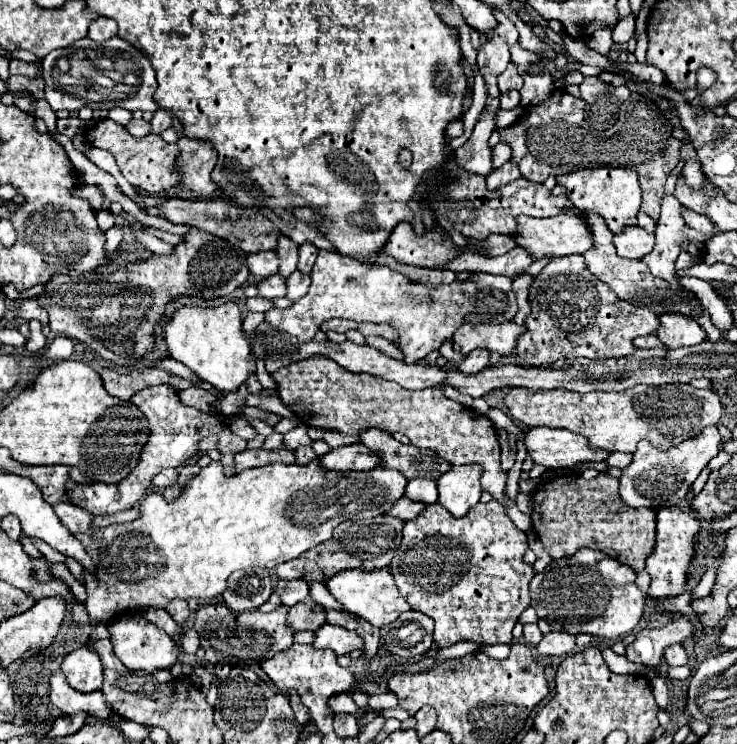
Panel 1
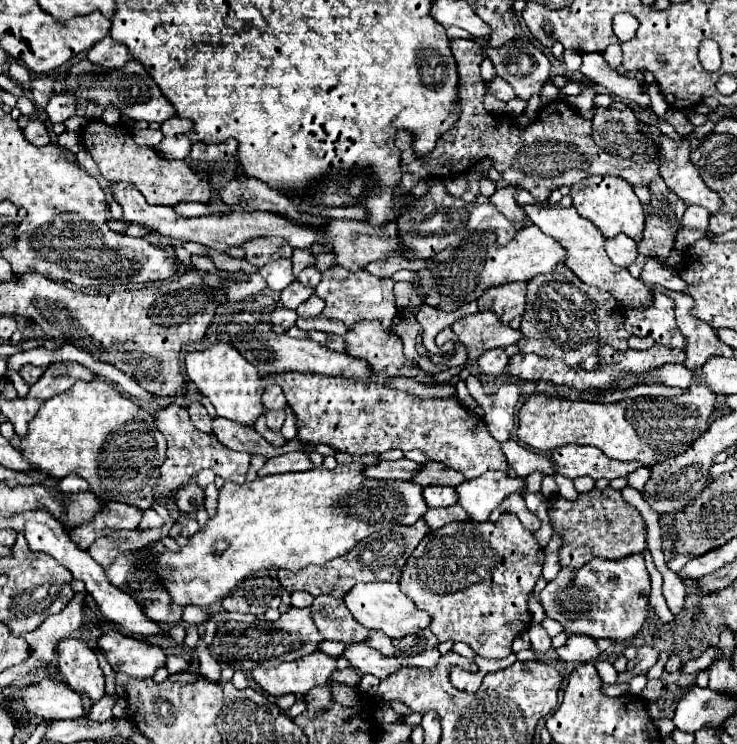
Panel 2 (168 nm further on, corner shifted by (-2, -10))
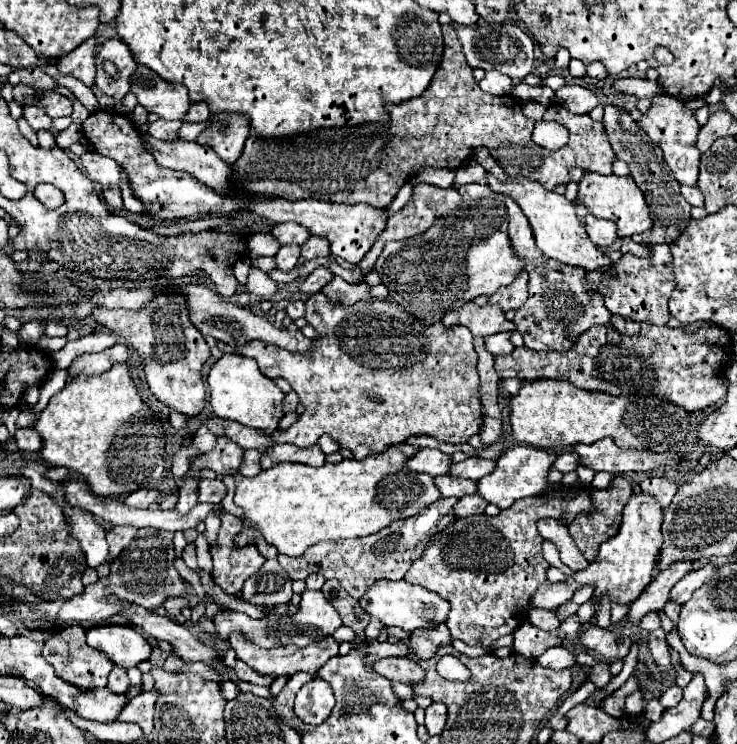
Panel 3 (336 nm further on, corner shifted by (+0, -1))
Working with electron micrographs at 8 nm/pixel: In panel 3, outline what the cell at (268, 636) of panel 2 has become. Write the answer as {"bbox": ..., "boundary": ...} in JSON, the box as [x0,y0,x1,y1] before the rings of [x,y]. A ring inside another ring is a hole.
{"bbox":[214,590,342,648],"boundary":[[[306,590],[302,594],[300,610],[296,614],[292,614],[292,616],[288,614],[288,617],[283,618],[270,615],[269,617],[260,618],[260,620],[254,620],[254,618],[250,618],[246,614],[240,614],[240,612],[222,612],[222,614],[218,614],[214,618],[214,624],[216,624],[216,628],[218,628],[218,632],[220,632],[220,636],[224,640],[228,640],[230,632],[238,628],[238,630],[244,632],[244,636],[248,640],[252,640],[254,644],[258,644],[262,648],[272,648],[272,646],[276,646],[276,642],[280,644],[294,644],[294,646],[302,648],[302,646],[306,646],[310,642],[316,642],[316,640],[322,640],[322,638],[334,634],[334,630],[342,626],[342,620],[338,616],[336,608],[324,598],[322,592]],[[273,632],[275,633],[274,637],[272,636]]]}

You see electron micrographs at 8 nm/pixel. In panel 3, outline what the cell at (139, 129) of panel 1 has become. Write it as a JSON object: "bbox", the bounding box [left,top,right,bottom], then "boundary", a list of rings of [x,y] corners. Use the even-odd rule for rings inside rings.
{"bbox":[146,118,182,140],"boundary":[[[158,118],[156,122],[152,122],[152,124],[148,126],[148,132],[146,132],[146,134],[154,136],[154,138],[162,138],[162,140],[176,140],[180,126],[182,126],[180,120],[168,122],[168,120]]]}

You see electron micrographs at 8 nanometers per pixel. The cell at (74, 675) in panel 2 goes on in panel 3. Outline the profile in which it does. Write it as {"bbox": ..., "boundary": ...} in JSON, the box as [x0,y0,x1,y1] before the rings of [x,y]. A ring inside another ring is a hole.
{"bbox":[42,624,114,690],"boundary":[[[68,624],[62,630],[58,630],[56,634],[52,634],[46,642],[44,642],[44,650],[42,650],[44,658],[48,664],[54,666],[56,674],[80,688],[80,690],[92,690],[92,688],[104,688],[108,682],[108,674],[114,668],[114,664],[108,660],[108,656],[104,656],[100,650],[94,650],[86,644],[86,630],[80,624]]]}

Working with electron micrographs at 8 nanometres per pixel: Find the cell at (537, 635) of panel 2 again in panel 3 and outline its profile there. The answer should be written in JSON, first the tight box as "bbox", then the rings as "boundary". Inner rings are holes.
{"bbox":[528,608,562,632],"boundary":[[[534,608],[528,612],[528,618],[530,618],[532,626],[546,630],[546,632],[556,632],[558,626],[562,624],[562,620],[558,618],[558,614],[554,610]]]}

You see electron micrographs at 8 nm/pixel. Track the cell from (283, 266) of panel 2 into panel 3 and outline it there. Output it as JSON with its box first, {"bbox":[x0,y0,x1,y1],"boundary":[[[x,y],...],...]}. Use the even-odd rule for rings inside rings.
{"bbox":[276,244,300,272],"boundary":[[[298,244],[282,246],[282,248],[278,250],[278,254],[276,254],[276,264],[278,264],[280,270],[288,272],[288,270],[292,270],[292,268],[296,266],[298,258],[300,258],[300,246],[298,246]]]}

